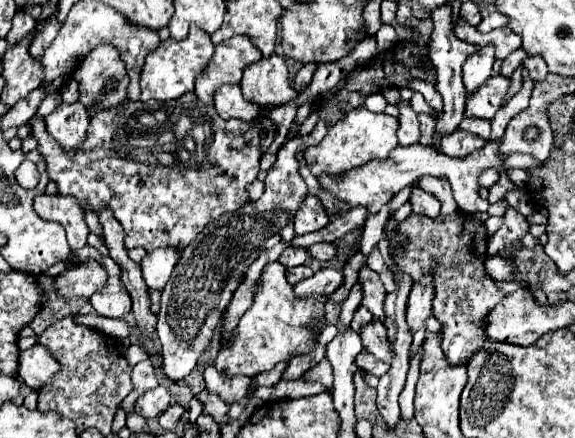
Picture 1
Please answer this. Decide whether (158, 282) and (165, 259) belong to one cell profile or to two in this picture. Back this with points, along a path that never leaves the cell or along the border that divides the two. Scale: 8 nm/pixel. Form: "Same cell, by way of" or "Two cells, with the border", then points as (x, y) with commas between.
Same cell, by way of (161, 271)

